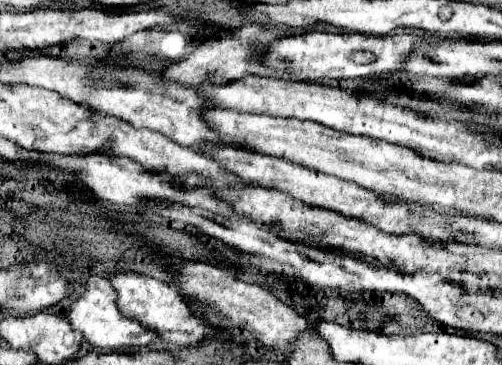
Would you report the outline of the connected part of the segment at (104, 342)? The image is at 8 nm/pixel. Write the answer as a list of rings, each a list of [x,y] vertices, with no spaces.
[[[83,275],[83,293],[73,301],[67,313],[73,329],[83,333],[83,339],[99,349],[123,349],[123,347],[147,347],[155,343],[155,333],[141,327],[133,319],[121,317],[115,305],[115,291],[101,275]]]

